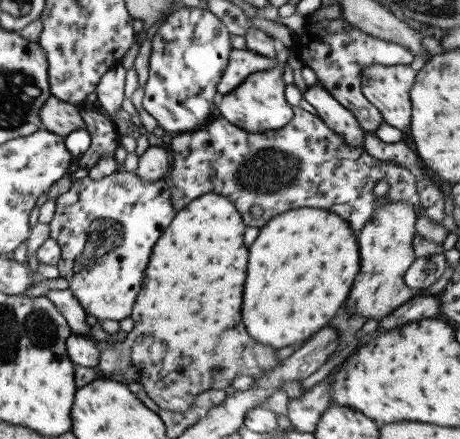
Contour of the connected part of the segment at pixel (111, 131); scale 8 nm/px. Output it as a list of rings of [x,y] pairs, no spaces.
[[[91,106],[89,109],[79,107],[78,112],[84,127],[90,133],[90,146],[78,156],[73,156],[71,167],[88,170],[102,155],[113,153],[119,144],[119,135],[114,120],[96,107]]]

